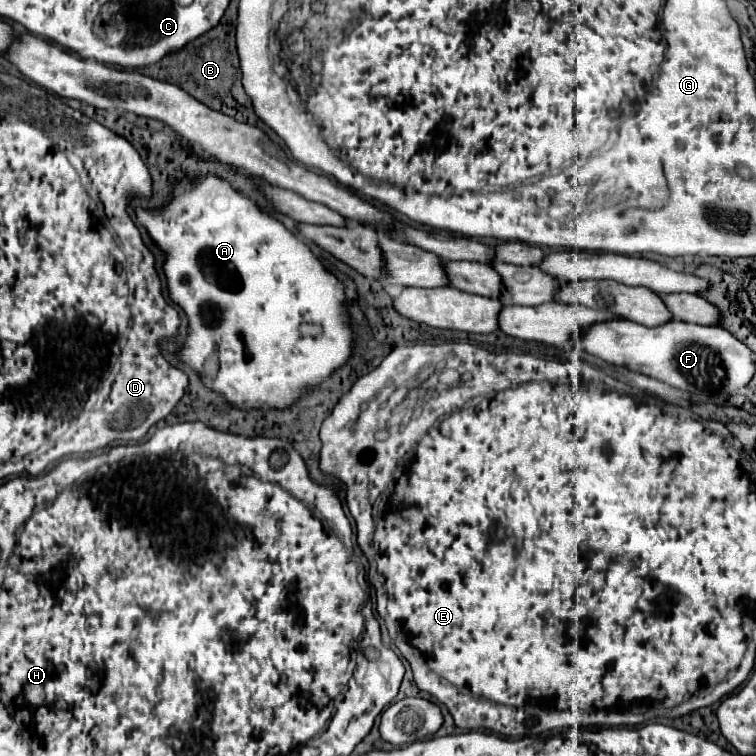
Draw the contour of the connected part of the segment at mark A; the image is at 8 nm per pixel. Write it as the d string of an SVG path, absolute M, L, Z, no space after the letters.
M185 177L183 181L175 184L173 201L167 207L156 210L137 209L137 217L139 217L139 223L149 231L151 239L165 251L165 255L167 255L165 275L167 275L170 298L175 303L179 303L189 317L191 329L189 329L187 345L181 351L181 359L185 363L189 363L203 377L203 383L209 389L219 391L229 403L233 403L241 409L255 409L255 407L261 407L263 403L267 403L269 407L277 407L277 409L289 407L289 405L293 405L293 401L297 401L301 395L305 395L307 387L319 385L321 381L325 381L331 375L331 371L335 371L339 365L343 365L349 359L353 335L351 335L351 329L347 327L347 313L345 313L345 305L343 305L345 303L343 285L317 261L317 257L309 251L309 247L297 235L287 231L277 219L259 211L259 207L253 201L239 195L235 189L229 187L229 183L225 183L217 177L199 180Z

